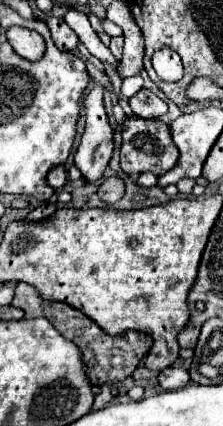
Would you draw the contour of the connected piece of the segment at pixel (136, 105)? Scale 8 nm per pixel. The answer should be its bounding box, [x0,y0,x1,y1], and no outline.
[130,88,168,118]

